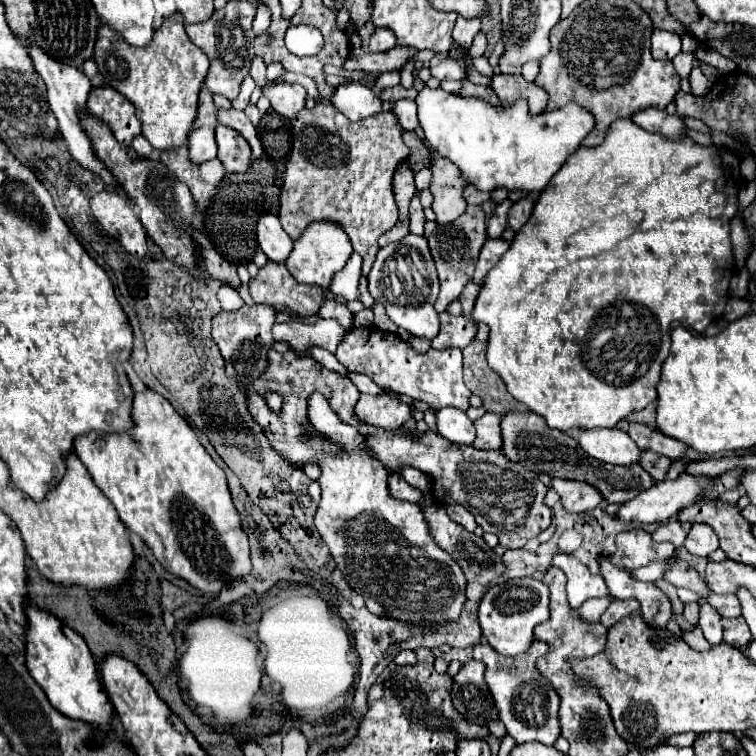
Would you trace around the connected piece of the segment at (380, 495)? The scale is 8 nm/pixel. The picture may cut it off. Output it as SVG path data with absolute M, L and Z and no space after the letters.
M311 393L307 407L307 417L313 425L313 431L331 445L339 447L337 455L321 455L317 461L321 469L319 485L323 493L319 509L315 513L315 527L331 549L331 555L337 567L343 571L349 587L359 589L367 609L375 615L389 615L411 623L457 619L465 603L467 583L457 561L453 561L449 553L443 553L443 549L437 549L437 545L433 545L421 507L409 501L395 499L389 493L389 471L385 471L385 465L377 457L371 457L369 447L365 445L365 437L353 425L343 423L321 393Z

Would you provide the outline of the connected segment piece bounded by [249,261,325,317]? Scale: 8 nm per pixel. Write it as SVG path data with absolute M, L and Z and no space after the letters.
M267 261L267 265L259 269L257 277L253 281L249 281L249 291L251 291L251 297L255 303L269 305L277 313L279 311L291 311L291 313L303 315L303 317L315 315L317 309L325 301L323 289L313 289L313 285L301 285L301 283L293 281L293 275L287 271L287 267L283 263L273 263L273 261Z

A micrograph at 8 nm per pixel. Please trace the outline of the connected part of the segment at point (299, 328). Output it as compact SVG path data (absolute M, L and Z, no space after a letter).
M286 321L273 325L273 339L289 343L289 349L297 355L309 355L313 347L321 347L335 353L341 341L341 325L337 321L317 321L314 324Z

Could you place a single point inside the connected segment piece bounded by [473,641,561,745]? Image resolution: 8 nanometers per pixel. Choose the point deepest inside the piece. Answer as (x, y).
(533, 719)

